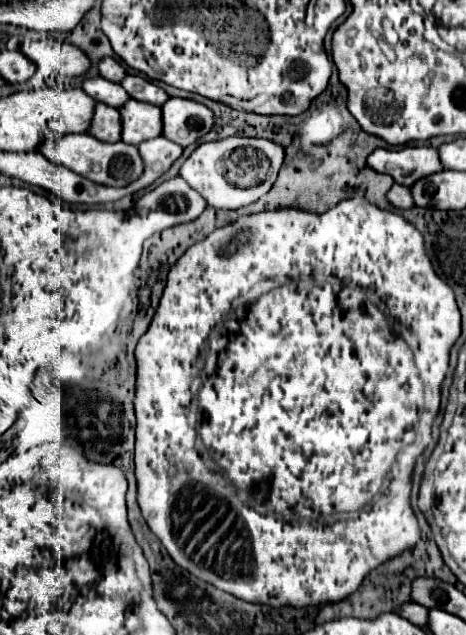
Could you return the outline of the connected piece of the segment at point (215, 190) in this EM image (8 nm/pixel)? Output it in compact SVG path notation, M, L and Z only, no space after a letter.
M225 138L199 144L179 168L179 176L213 208L237 210L257 202L273 186L283 164L283 148L263 138Z

